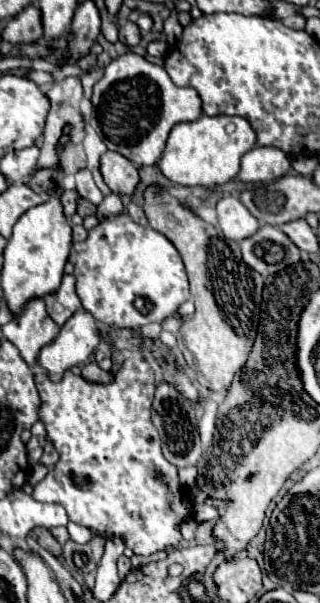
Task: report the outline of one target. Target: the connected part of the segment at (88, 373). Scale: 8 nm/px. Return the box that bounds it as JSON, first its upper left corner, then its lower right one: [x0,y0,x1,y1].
[81,362,113,384]

